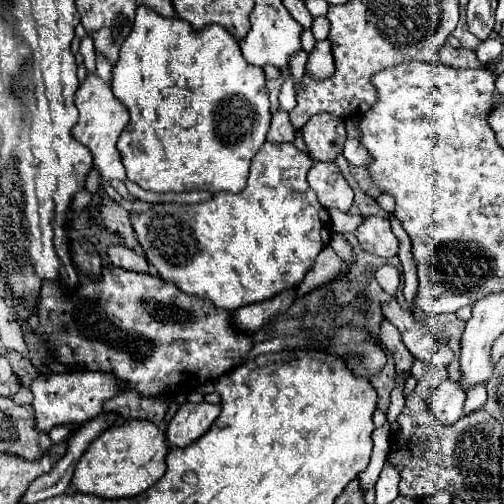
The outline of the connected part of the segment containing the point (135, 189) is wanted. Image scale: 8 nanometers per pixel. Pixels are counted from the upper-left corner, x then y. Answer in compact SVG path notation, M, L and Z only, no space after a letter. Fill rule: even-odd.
M96 74L92 76L86 76L86 80L78 86L76 90L76 108L80 112L80 118L76 122L76 126L72 128L72 136L84 144L86 148L90 148L92 152L92 164L94 168L100 172L102 180L120 180L126 184L128 192L138 198L138 200L144 200L144 202L164 202L164 194L154 194L154 192L146 192L142 190L140 186L136 186L134 182L130 182L126 178L126 172L124 172L124 166L120 162L120 154L116 150L116 142L118 142L118 136L120 132L124 130L124 126L128 124L130 116L126 112L126 108L122 106L122 102L116 100L116 96L112 94L112 88L110 88L110 82L104 82L100 80Z

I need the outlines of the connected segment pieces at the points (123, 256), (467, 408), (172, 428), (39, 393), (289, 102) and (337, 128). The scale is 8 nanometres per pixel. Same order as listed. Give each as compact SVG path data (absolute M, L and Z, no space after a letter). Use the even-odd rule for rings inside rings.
M122 244L110 246L108 248L108 258L114 266L120 266L124 270L134 270L134 272L146 272L148 270L148 260L142 254L134 252L134 250L130 250Z
M484 386L472 388L468 392L468 396L466 396L466 402L464 402L464 414L472 414L472 412L480 410L484 406L484 402L486 402L486 390L484 390Z
M182 404L176 412L176 416L170 420L166 430L166 440L170 446L188 446L194 440L198 440L220 414L220 406L216 404Z
M82 372L82 374L48 374L48 376L36 376L30 384L30 390L34 394L32 406L36 410L36 424L42 428L42 432L50 432L50 428L58 424L82 424L86 420L92 420L94 416L102 414L104 400L124 392L124 384L112 380L106 372Z
M288 74L286 82L282 84L280 96L278 96L280 109L290 112L296 106L296 96L294 96L294 78Z
M312 116L300 130L308 154L316 162L334 162L346 142L344 122L336 116Z

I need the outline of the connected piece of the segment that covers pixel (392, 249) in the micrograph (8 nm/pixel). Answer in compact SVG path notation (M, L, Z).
M362 216L362 224L354 230L360 246L382 258L398 254L398 240L390 230L390 222L380 216Z

